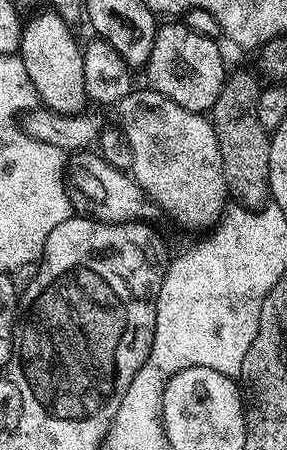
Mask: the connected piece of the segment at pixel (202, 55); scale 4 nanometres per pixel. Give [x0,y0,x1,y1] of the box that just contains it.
[145,21,225,114]

